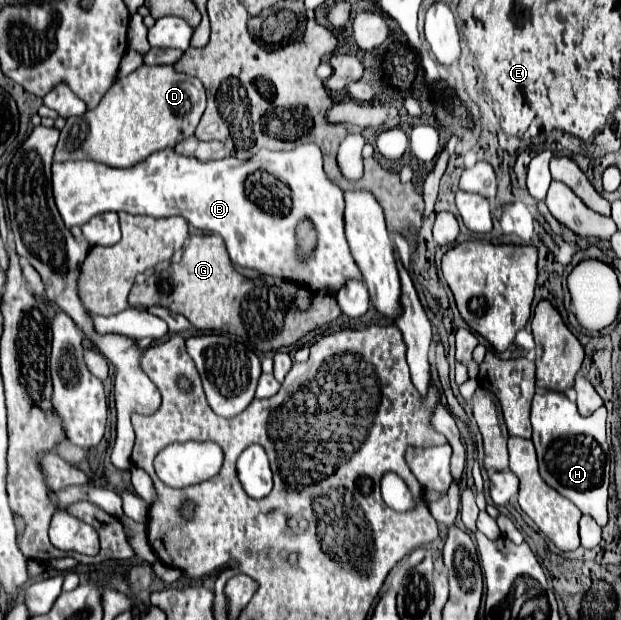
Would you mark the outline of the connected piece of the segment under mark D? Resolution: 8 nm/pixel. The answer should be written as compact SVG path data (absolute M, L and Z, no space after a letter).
M141 65L121 77L95 109L81 117L67 117L55 161L93 159L109 167L131 167L151 153L175 147L181 139L191 137L205 111L205 101L205 87L197 77L177 73L173 65Z

